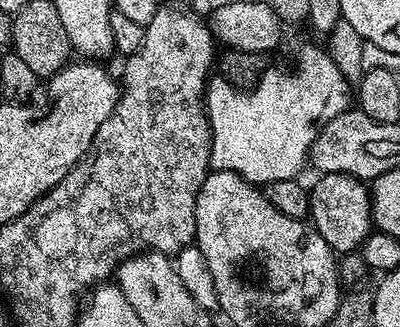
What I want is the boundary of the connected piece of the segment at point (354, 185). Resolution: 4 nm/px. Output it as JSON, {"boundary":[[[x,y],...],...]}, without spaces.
{"boundary":[[[322,174],[316,180],[318,182],[309,190],[309,218],[313,229],[323,236],[323,240],[327,240],[329,247],[338,255],[360,251],[361,245],[374,229],[370,187],[362,179],[353,178],[350,174]]]}

